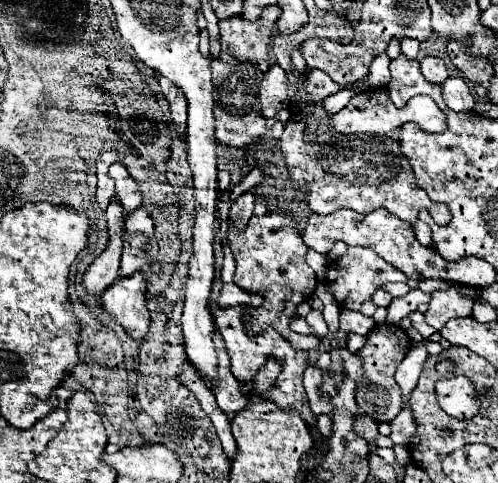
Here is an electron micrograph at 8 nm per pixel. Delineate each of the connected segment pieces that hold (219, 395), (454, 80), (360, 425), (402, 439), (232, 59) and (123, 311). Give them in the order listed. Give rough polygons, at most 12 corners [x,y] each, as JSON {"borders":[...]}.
{"borders":[[[214,331],[218,377],[212,383],[224,413],[242,411],[250,395],[232,375],[224,339]],[[462,77],[442,85],[444,103],[452,111],[470,111],[474,97]],[[364,413],[354,415],[354,433],[370,449],[378,449],[378,423]],[[408,401],[396,415],[390,433],[396,445],[408,445],[416,429]],[[280,7],[222,19],[212,59],[214,139],[266,135],[256,87]],[[118,279],[102,309],[138,345],[148,331],[146,279]]]}

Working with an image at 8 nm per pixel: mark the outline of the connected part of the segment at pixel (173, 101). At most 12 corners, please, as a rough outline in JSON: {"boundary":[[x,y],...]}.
{"boundary":[[160,77],[162,95],[168,99],[173,127],[185,128],[186,97],[174,83]]}

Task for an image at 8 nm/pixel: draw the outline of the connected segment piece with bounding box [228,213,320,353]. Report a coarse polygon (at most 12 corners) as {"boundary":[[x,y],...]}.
{"boundary":[[252,217],[228,231],[234,283],[262,297],[246,305],[248,335],[274,327],[296,351],[320,347],[290,329],[312,297],[294,221]]}

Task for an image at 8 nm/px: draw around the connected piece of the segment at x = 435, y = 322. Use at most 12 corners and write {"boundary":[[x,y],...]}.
{"boundary":[[458,285],[434,291],[426,323],[440,331],[446,321],[472,315],[472,297]]}

